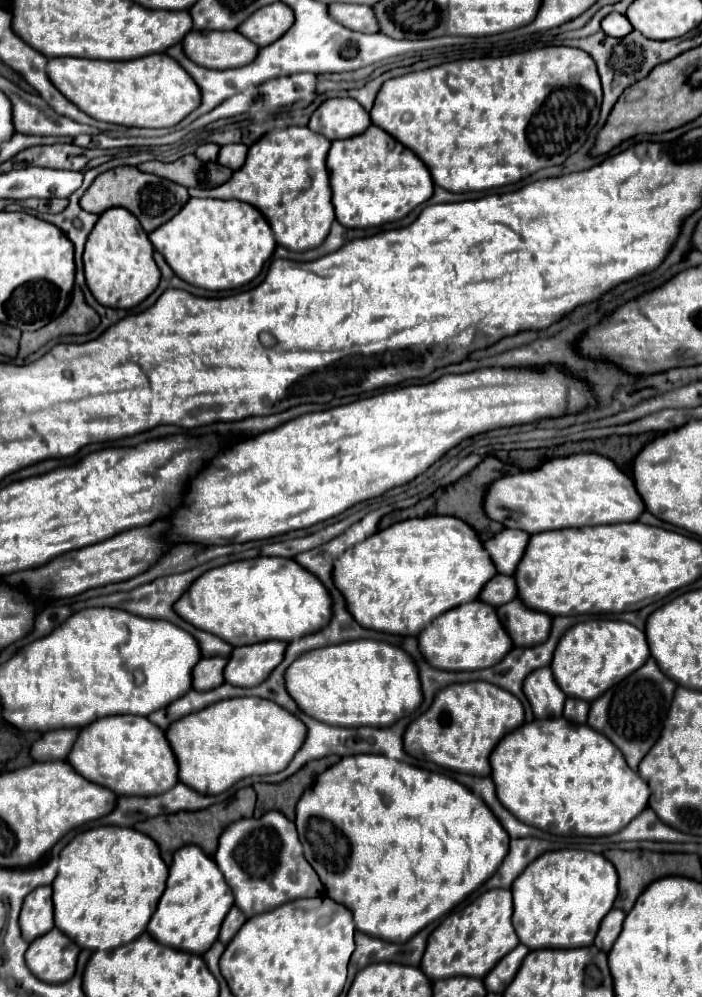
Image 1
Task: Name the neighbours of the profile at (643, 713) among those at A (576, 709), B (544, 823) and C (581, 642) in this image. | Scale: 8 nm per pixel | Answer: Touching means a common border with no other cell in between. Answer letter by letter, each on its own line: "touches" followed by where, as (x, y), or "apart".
A: touches (588, 712)
B: touches (614, 744)
C: touches (622, 679)

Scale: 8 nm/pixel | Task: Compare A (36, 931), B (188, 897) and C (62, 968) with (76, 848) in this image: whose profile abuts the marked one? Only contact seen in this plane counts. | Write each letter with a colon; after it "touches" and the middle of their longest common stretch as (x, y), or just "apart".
A: touches (52, 906)
B: touches (158, 899)
C: touches (69, 937)

